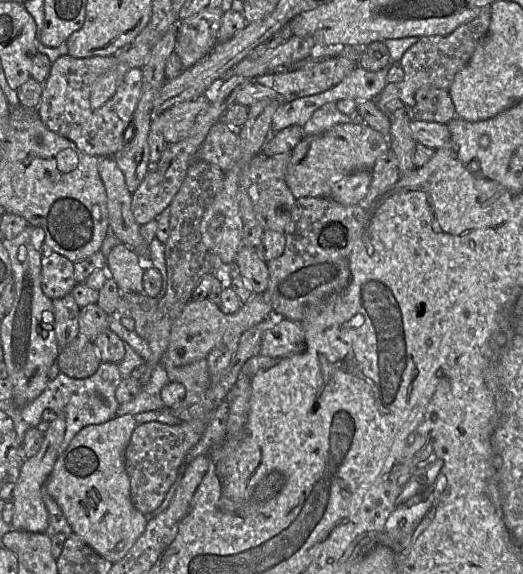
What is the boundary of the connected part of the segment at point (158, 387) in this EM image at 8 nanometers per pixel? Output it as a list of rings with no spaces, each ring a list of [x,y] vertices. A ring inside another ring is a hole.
[[[159,363],[153,369],[151,379],[131,401],[120,404],[116,416],[136,415],[142,412],[162,410],[165,405],[161,398],[162,388],[170,382],[165,367]]]

